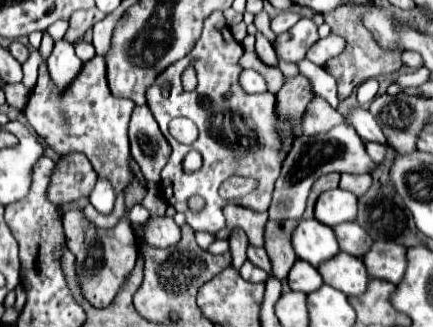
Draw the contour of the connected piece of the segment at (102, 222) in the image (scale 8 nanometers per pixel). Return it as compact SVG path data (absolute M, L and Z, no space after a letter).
M122 194L118 196L118 200L116 200L116 204L114 204L114 210L110 212L110 214L100 214L100 212L96 212L94 208L92 208L92 204L88 204L84 210L84 216L86 216L86 220L90 220L96 228L114 228L116 224L118 224L118 220L120 220L120 216L122 216L122 212L124 212L124 198L122 198Z

